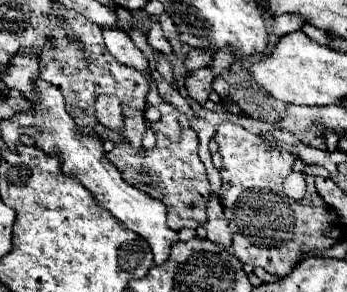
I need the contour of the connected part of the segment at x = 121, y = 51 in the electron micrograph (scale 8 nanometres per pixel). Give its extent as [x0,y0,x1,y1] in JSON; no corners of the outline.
[102,27,150,77]

